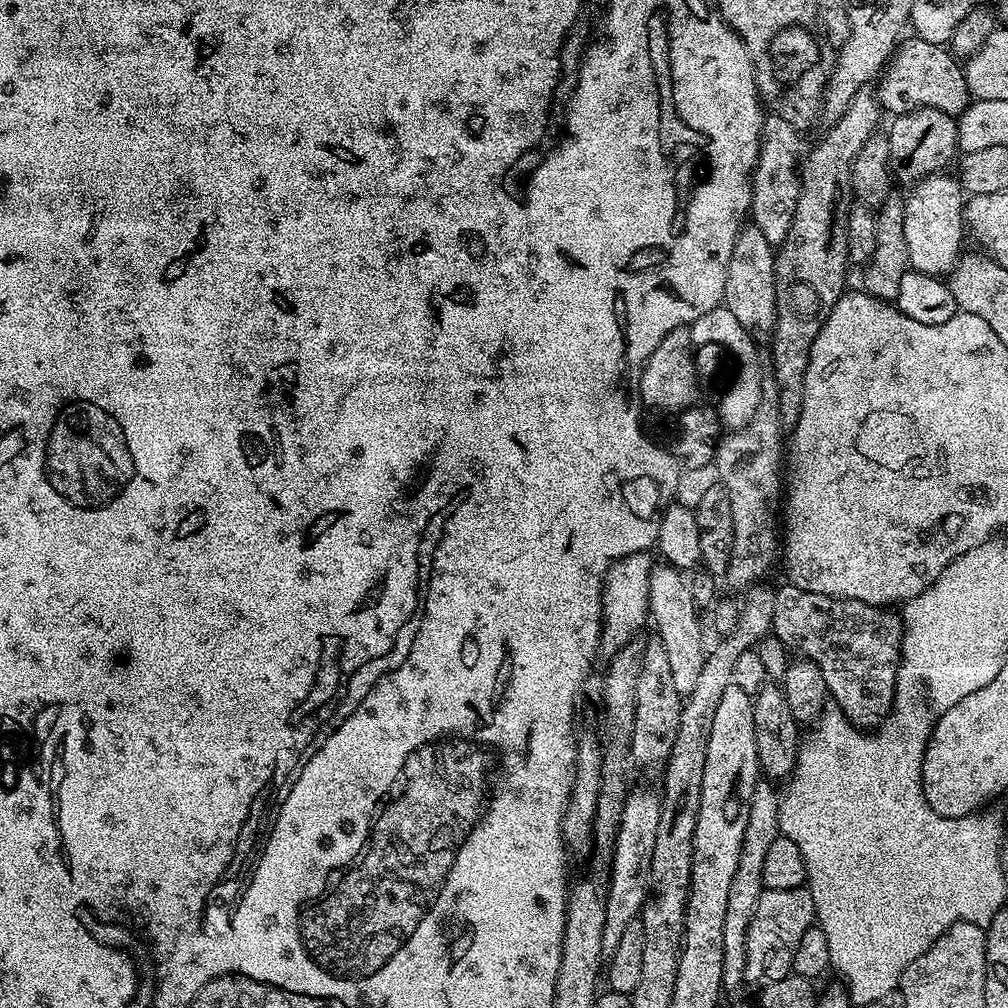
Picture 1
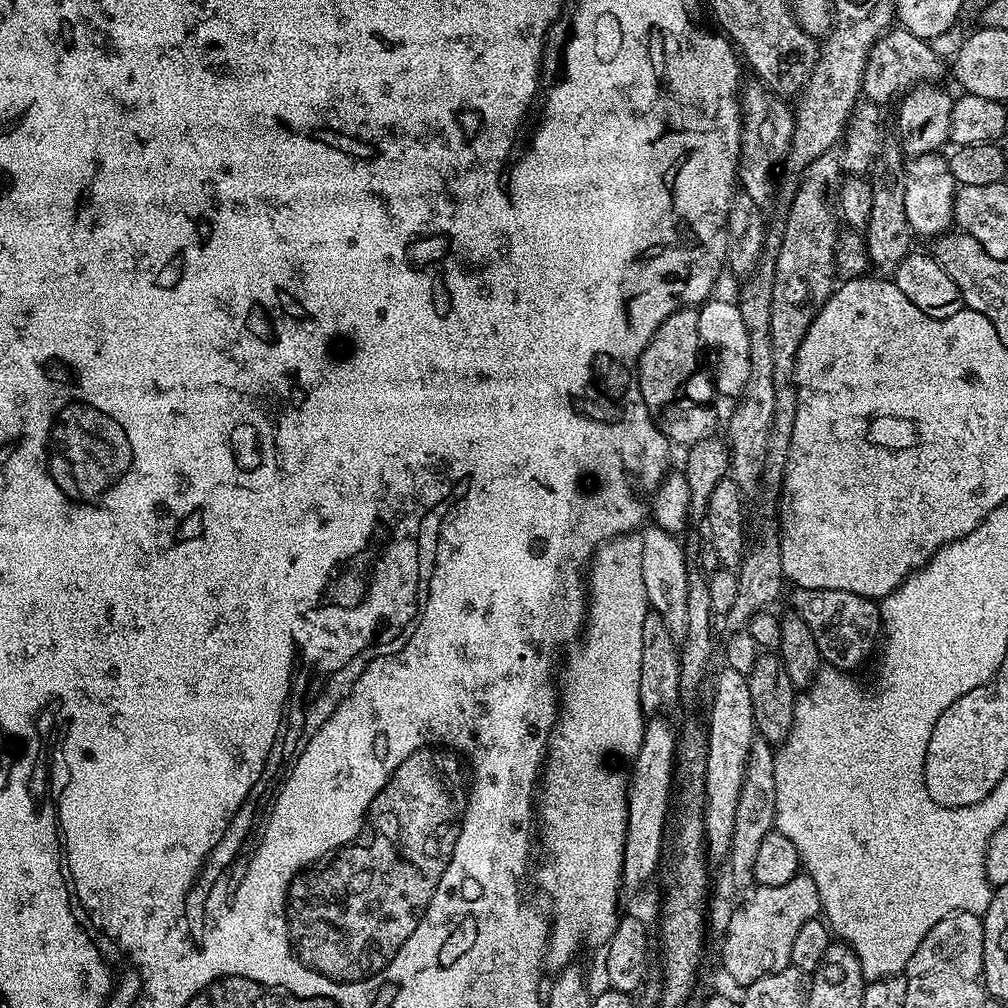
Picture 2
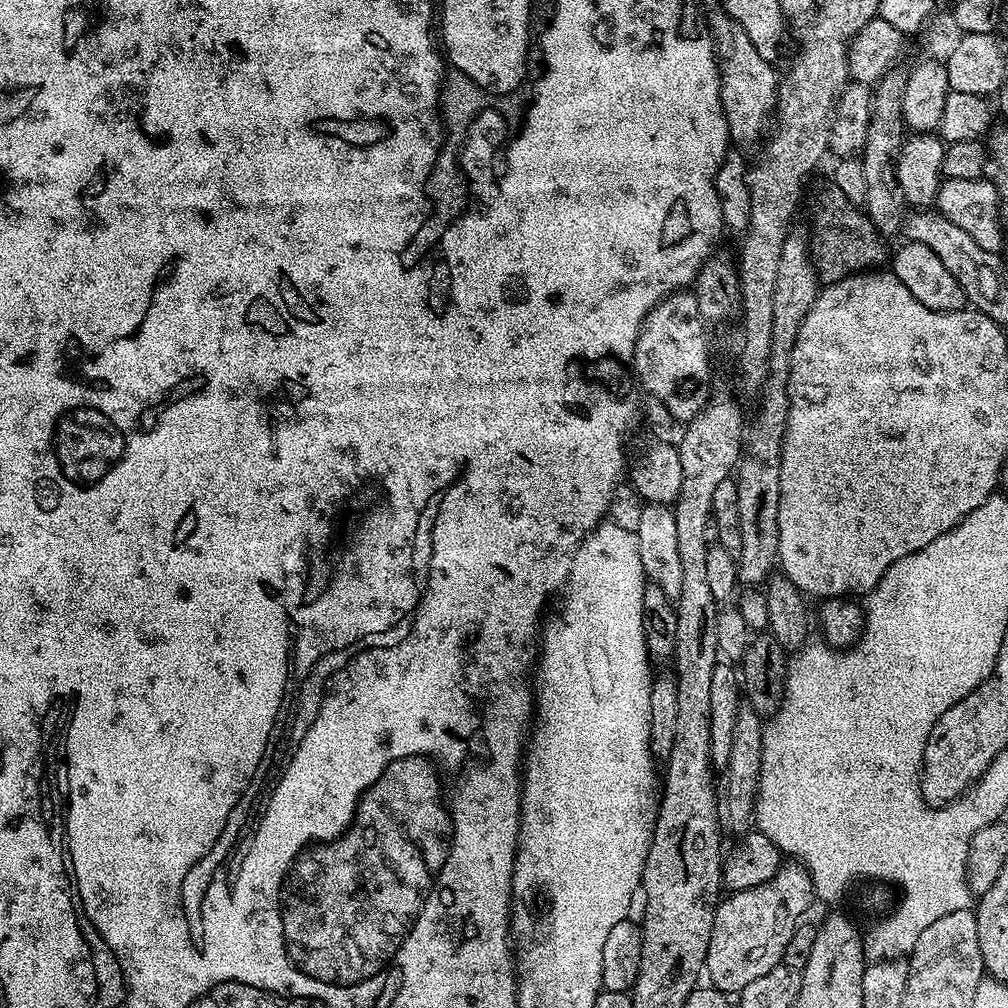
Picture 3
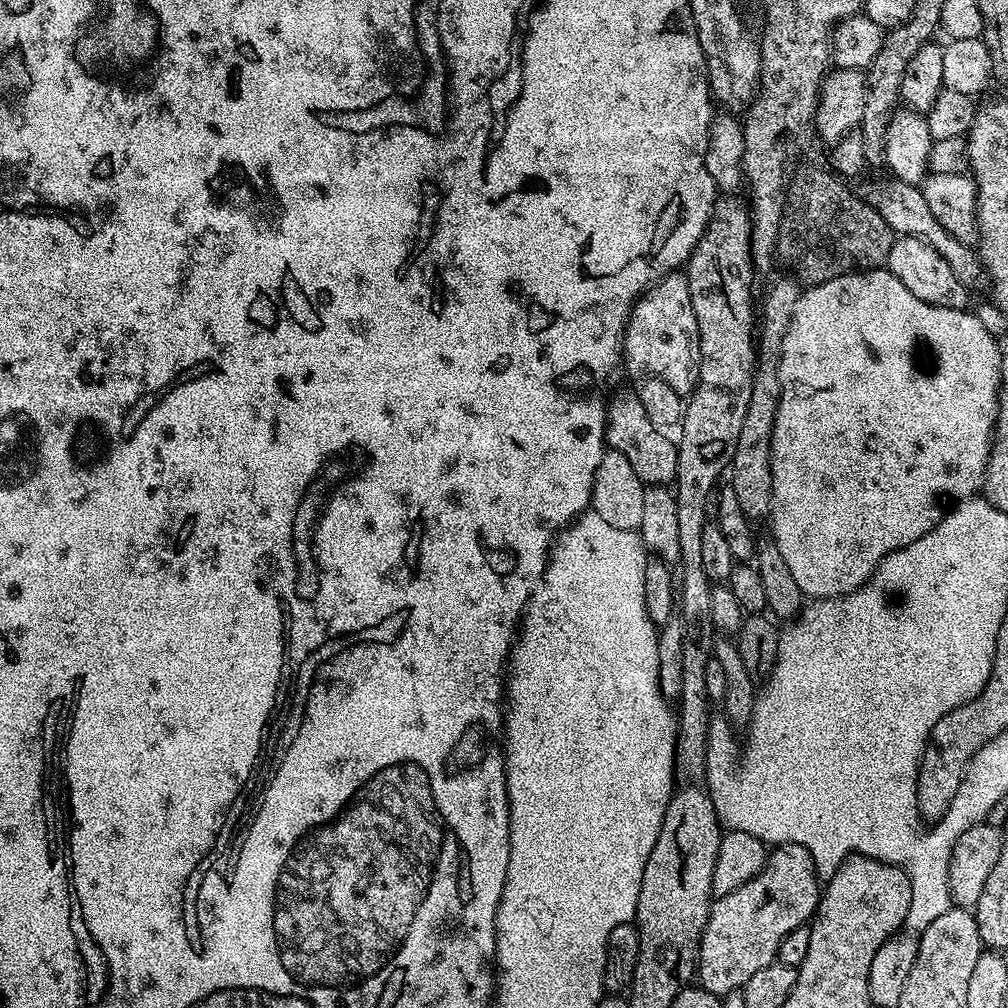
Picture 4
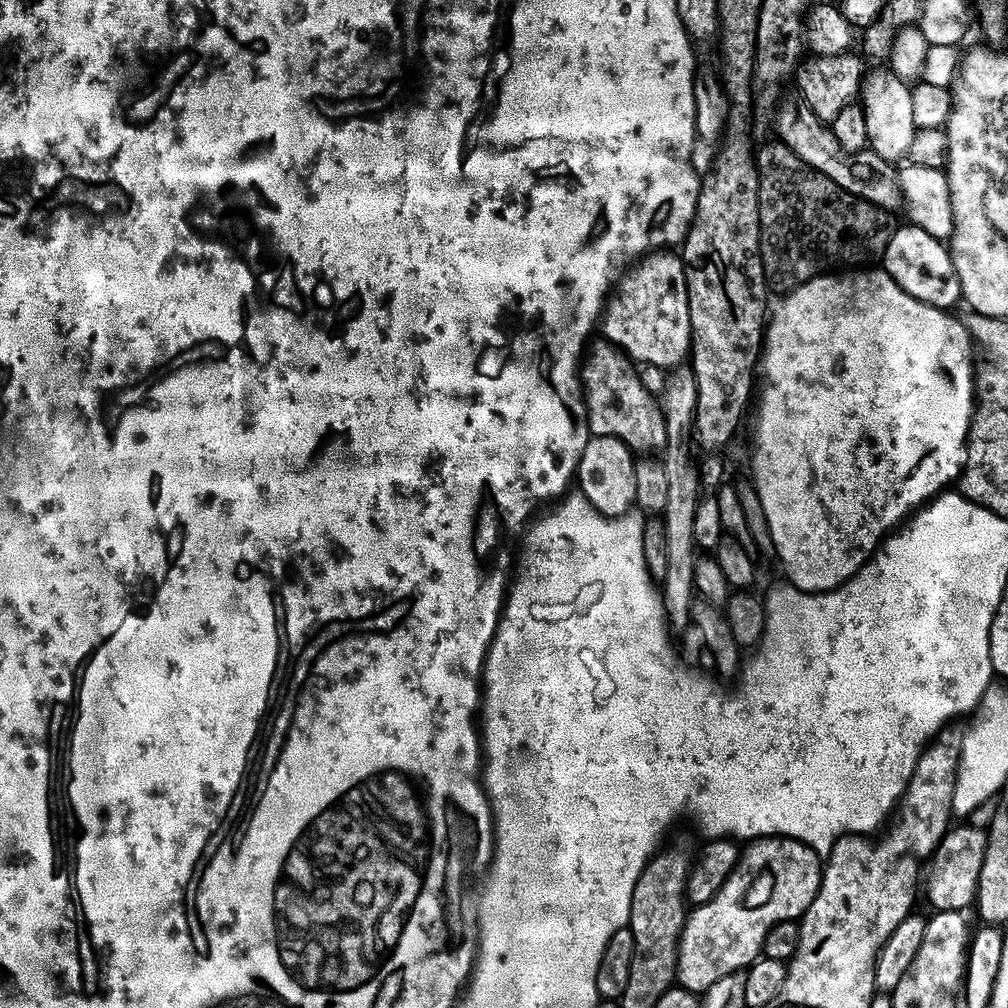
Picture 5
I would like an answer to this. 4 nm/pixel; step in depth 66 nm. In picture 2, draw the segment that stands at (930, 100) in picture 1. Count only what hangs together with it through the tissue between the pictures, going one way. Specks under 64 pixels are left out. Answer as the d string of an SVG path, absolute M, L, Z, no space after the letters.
M893 26L884 35L879 36L875 46L870 50L866 70L864 71L863 95L881 106L887 100L895 101L903 97L918 84L939 81L944 72L944 64L929 41L910 34L907 26Z

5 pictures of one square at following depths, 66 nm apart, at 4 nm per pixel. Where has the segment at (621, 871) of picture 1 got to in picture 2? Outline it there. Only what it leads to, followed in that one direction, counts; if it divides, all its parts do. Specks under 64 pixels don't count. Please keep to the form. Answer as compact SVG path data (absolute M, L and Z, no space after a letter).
M656 718L645 723L642 746L634 757L636 764L630 772L628 783L628 821L624 839L624 857L622 858L623 891L636 892L656 872L660 864L660 851L666 848L664 823L669 823L668 799L674 796L674 761L676 758L677 729L671 728L666 721Z

